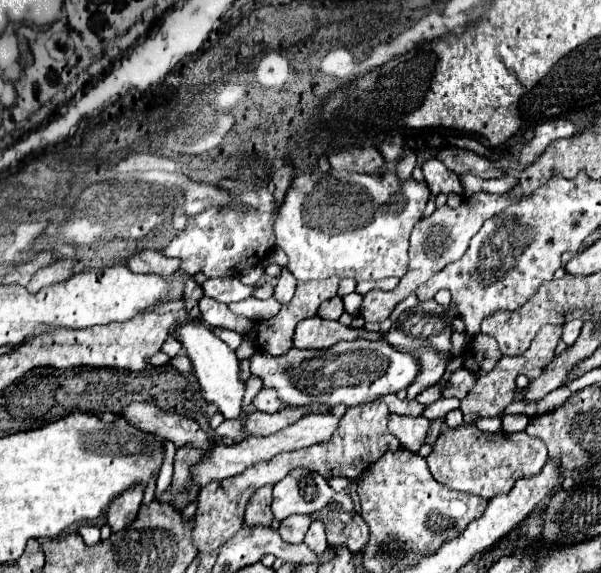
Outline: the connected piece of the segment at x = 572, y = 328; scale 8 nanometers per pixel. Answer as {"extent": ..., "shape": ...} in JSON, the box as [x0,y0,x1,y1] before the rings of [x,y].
{"extent":[562,319,582,345],"shape":[[[572,319],[572,321],[568,321],[566,325],[564,325],[564,333],[562,333],[562,341],[564,341],[564,345],[574,345],[574,341],[576,341],[576,337],[580,335],[580,329],[582,329],[582,321],[580,319]]]}

